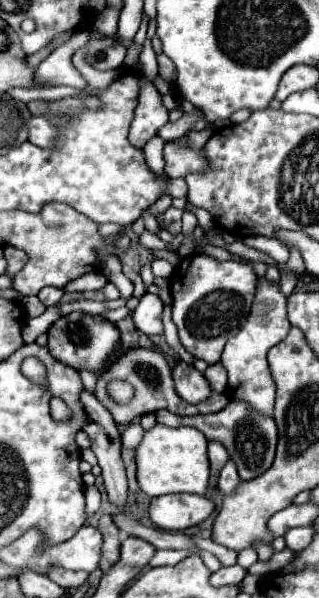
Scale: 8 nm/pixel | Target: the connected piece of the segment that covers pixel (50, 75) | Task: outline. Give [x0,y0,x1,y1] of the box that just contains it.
[36,28,90,88]

